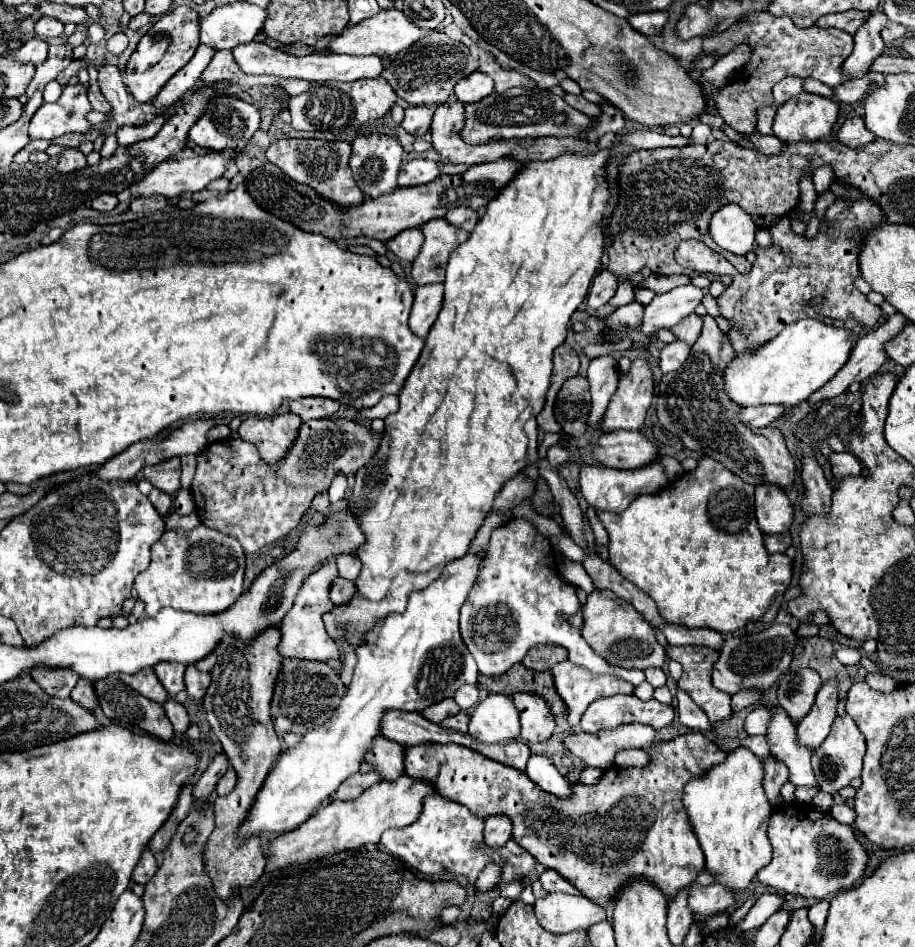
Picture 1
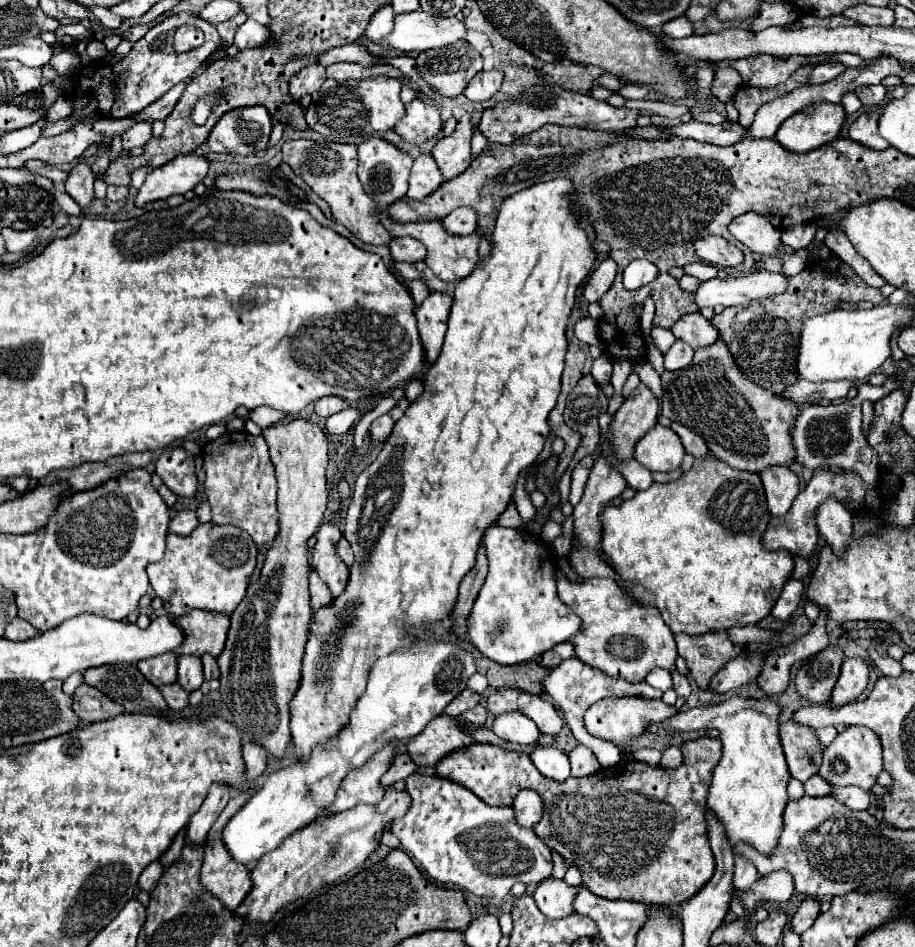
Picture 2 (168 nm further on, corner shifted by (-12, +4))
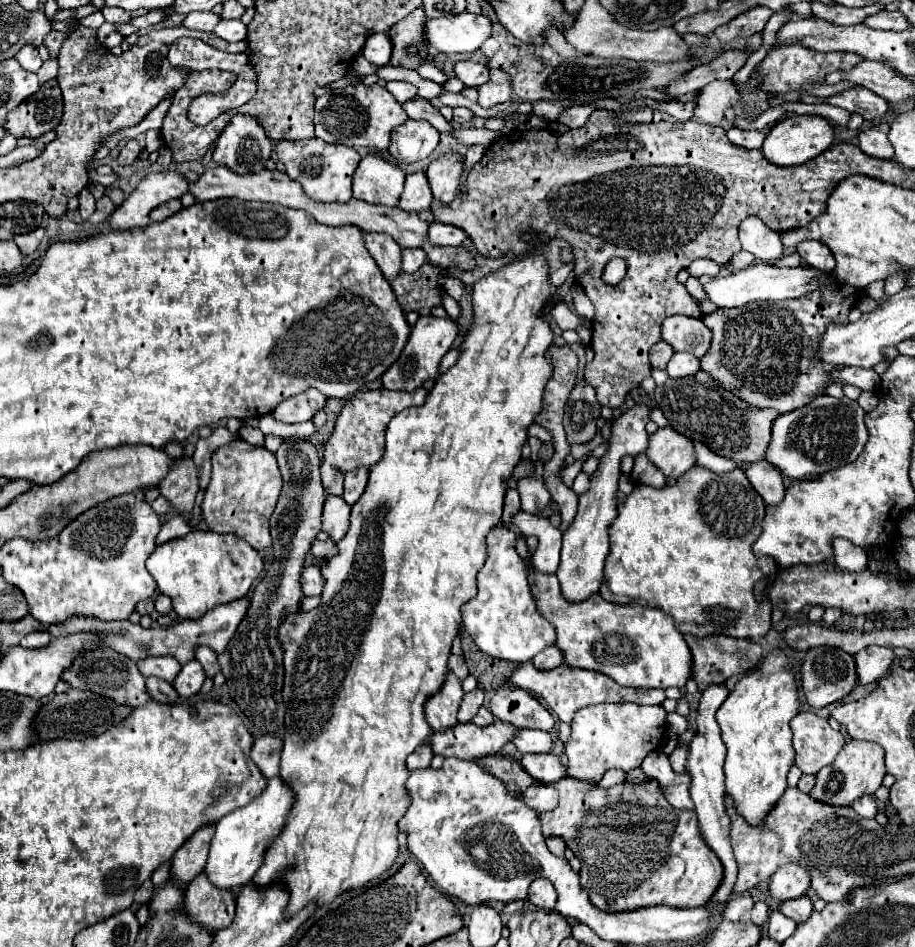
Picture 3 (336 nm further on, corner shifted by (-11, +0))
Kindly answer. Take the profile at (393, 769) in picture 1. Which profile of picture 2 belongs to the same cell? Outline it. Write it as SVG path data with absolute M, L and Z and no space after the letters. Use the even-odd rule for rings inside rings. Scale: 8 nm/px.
M441 714L427 724L423 734L409 740L407 752L419 766L435 766L441 758L453 750L477 744L477 740L467 734L467 724L461 718L451 718Z

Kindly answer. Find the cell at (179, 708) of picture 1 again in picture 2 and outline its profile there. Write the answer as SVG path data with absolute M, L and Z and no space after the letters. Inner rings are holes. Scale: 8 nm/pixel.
M177 682L175 684L167 684L167 686L161 686L159 688L167 706L173 708L173 710L183 710L187 706L187 696L189 692L185 692Z

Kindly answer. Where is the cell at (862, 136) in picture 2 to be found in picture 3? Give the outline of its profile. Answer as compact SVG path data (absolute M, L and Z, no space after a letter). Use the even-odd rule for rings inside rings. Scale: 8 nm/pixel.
M884 122L878 126L872 126L868 130L862 130L858 134L862 152L870 154L874 158L882 158L882 160L894 158L894 148L892 148L886 132L888 132L888 124L884 124Z

